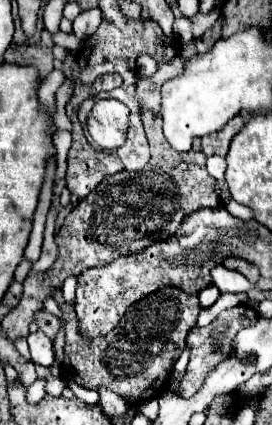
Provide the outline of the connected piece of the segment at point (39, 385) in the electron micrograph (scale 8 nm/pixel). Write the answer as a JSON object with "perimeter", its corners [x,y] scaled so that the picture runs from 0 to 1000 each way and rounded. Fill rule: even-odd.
{"perimeter":[[[132,894],[118,908],[96,913],[96,946],[132,955],[162,936],[162,927],[169,927],[162,922],[162,894]]]}

